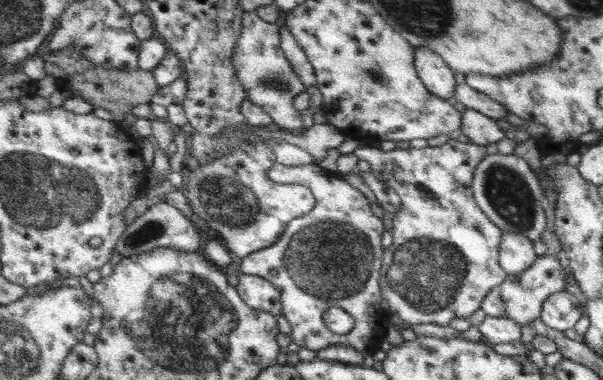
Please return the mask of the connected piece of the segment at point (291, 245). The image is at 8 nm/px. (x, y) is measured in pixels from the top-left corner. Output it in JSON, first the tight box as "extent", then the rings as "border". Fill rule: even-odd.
{"extent":[241,161,389,357],"border":[[[276,161],[276,164],[268,170],[268,178],[278,184],[303,184],[307,186],[315,196],[315,208],[308,214],[296,218],[288,223],[285,234],[282,234],[277,244],[268,249],[257,251],[253,255],[246,256],[241,262],[241,272],[256,275],[274,284],[281,292],[282,312],[287,322],[291,325],[293,342],[301,348],[310,350],[325,349],[334,344],[348,345],[362,354],[362,357],[371,356],[384,340],[386,328],[389,325],[389,316],[380,308],[380,234],[382,234],[382,222],[376,218],[366,204],[366,197],[352,188],[339,174],[330,173],[320,168],[316,162],[304,167],[286,166]],[[338,307],[349,314],[354,320],[352,328],[346,334],[334,334],[326,322],[324,313],[327,308]]]}

